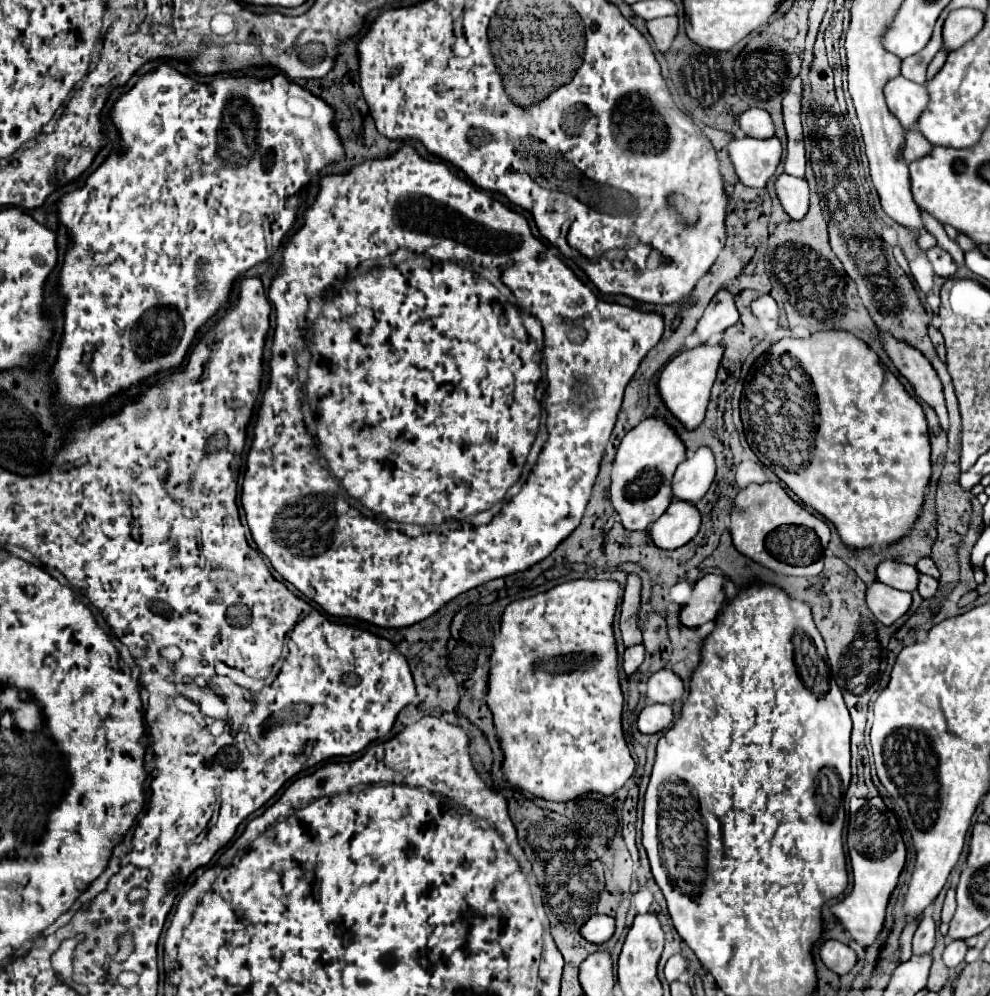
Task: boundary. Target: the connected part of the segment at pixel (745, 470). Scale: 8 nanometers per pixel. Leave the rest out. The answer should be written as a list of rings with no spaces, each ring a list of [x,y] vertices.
[[[743,461],[739,465],[739,469],[737,469],[737,485],[739,485],[739,489],[745,489],[751,483],[765,483],[765,481],[767,481],[767,477],[765,477],[763,469],[757,463]]]

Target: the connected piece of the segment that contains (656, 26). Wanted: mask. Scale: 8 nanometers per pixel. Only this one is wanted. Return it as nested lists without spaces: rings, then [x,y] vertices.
[[[661,17],[661,19],[651,19],[647,21],[647,29],[651,37],[657,43],[659,51],[667,51],[671,47],[671,41],[675,39],[675,33],[679,29],[679,19],[677,17]]]

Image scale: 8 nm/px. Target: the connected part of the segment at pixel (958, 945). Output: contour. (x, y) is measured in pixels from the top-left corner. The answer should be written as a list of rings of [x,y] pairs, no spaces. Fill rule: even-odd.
[[[951,941],[943,953],[943,961],[947,967],[955,969],[959,963],[963,963],[965,955],[967,955],[967,941]]]

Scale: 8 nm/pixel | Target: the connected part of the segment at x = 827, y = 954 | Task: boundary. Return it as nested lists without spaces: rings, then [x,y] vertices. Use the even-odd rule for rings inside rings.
[[[825,941],[821,947],[821,959],[831,971],[845,975],[855,967],[857,953],[849,945],[843,945],[839,941]]]

